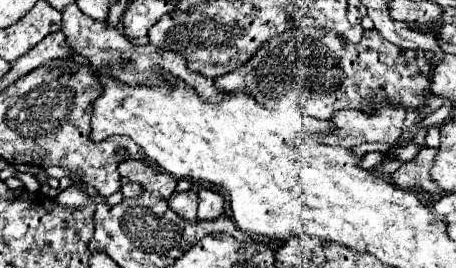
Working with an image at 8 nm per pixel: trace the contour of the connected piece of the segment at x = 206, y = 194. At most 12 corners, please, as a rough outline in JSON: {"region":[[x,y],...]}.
{"region":[[199,190],[199,220],[213,220],[225,212],[223,196]]}

